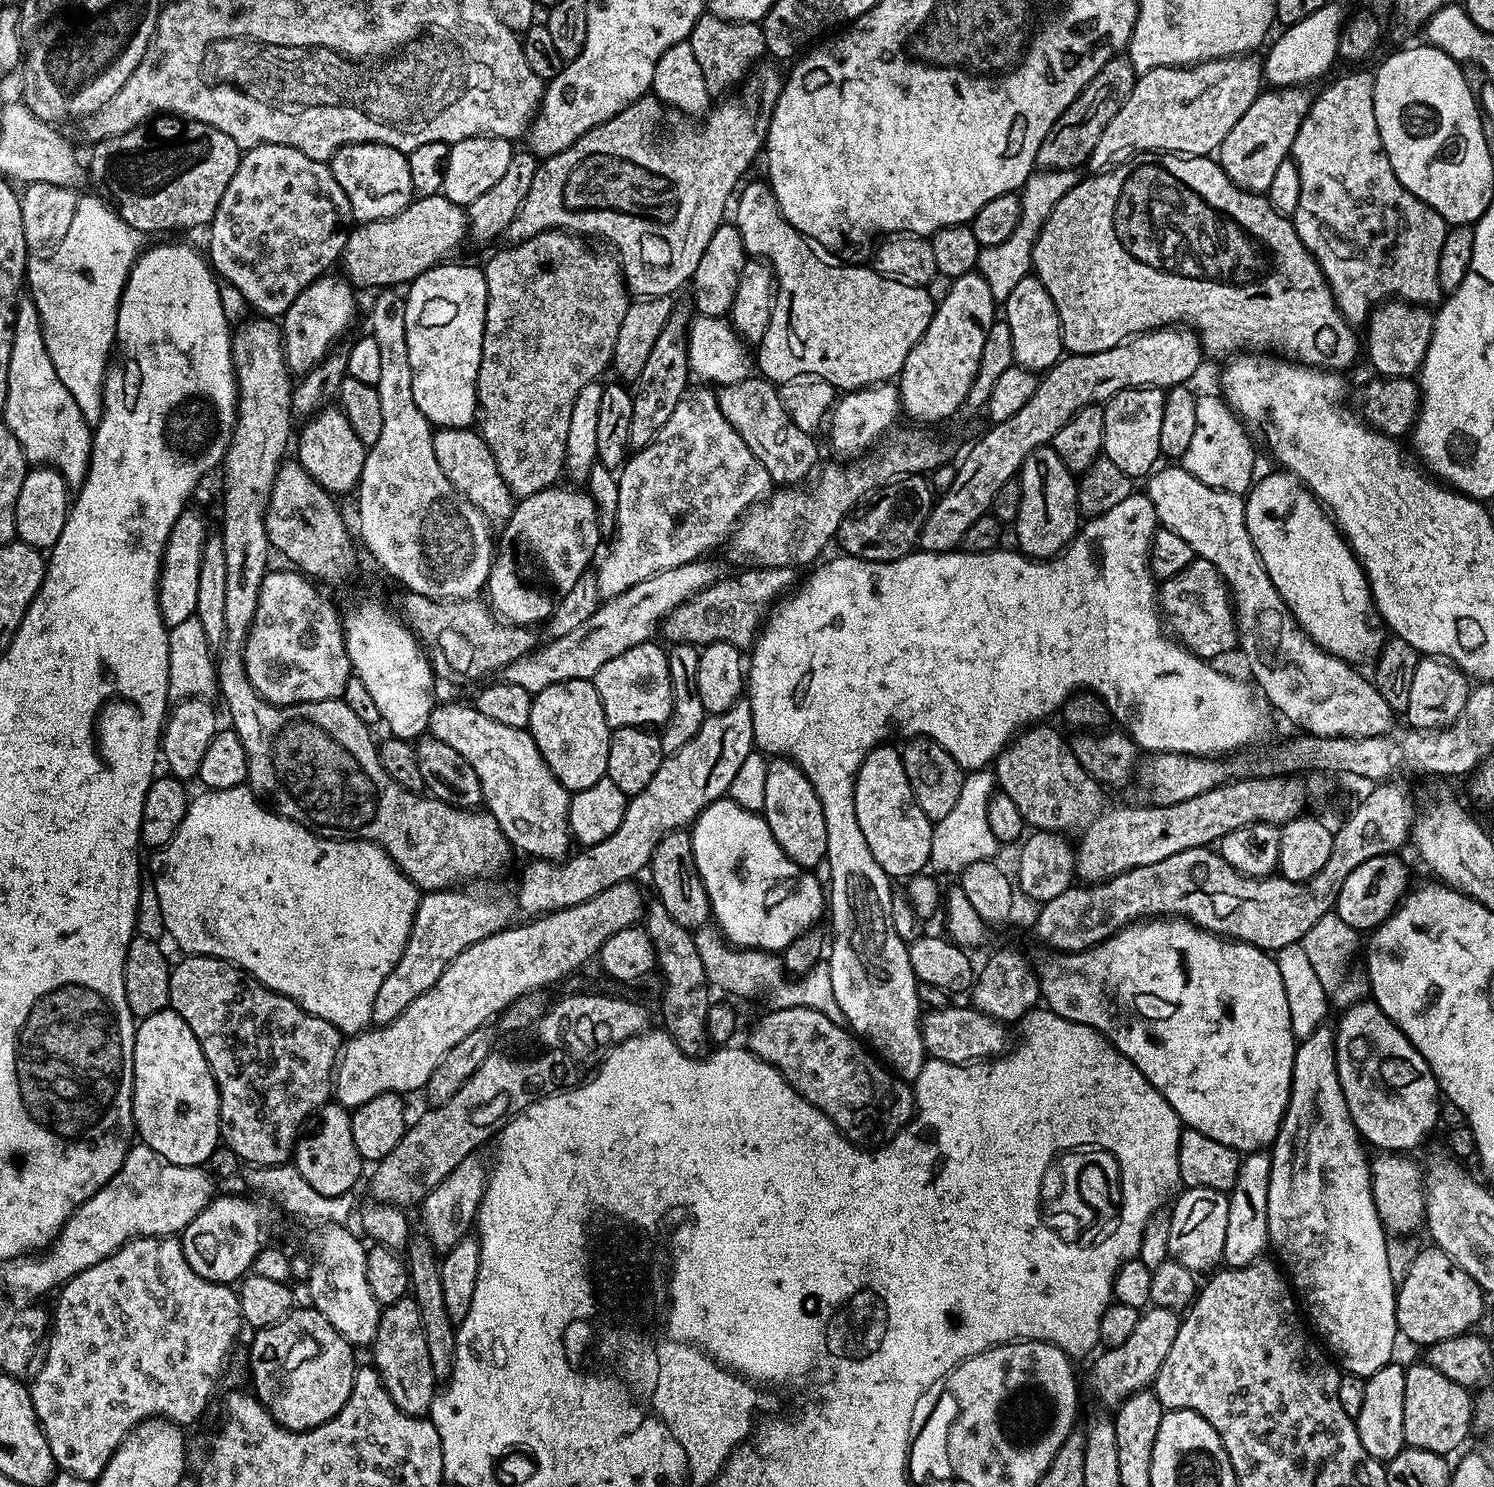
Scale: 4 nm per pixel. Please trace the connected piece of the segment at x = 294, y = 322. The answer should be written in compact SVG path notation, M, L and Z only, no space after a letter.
M325 274L318 277L294 302L282 317L284 361L296 374L305 374L320 364L337 347L336 339L347 330L356 316L356 296L353 285L343 275Z

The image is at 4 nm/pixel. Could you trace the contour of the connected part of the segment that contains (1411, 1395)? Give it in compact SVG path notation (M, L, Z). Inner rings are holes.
M1426 1362L1408 1364L1406 1374L1406 1402L1402 1414L1402 1430L1407 1447L1430 1450L1434 1454L1447 1457L1464 1439L1472 1427L1473 1393L1458 1382L1450 1382L1446 1374L1434 1370Z

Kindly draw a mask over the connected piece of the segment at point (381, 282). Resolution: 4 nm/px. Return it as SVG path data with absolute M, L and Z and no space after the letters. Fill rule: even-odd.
M442 194L416 196L402 214L385 220L366 220L349 231L342 253L342 272L357 289L404 286L426 270L445 263L467 236L468 218L461 205L450 202Z

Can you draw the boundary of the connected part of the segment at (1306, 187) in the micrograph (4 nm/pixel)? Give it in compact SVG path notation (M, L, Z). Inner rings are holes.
M1371 71L1348 72L1320 93L1317 91L1306 118L1302 118L1302 126L1298 126L1290 153L1302 182L1298 210L1294 214L1296 233L1324 271L1341 316L1353 326L1363 325L1373 308L1386 300L1406 300L1409 304L1425 306L1441 303L1438 258L1450 227L1438 210L1414 198L1398 182L1398 174L1394 174L1394 166L1386 158L1382 134L1378 134L1378 118L1374 118L1375 81Z

